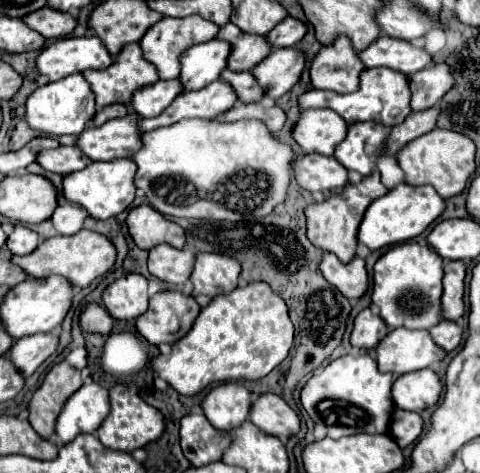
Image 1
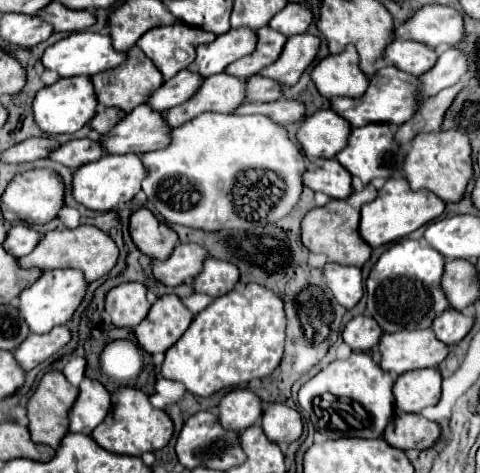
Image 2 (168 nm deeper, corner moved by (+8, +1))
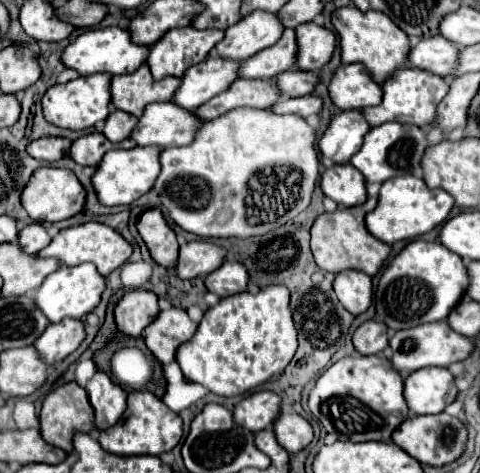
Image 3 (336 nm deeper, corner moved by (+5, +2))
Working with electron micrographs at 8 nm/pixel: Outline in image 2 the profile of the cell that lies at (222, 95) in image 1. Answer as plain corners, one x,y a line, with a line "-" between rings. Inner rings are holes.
226,72
208,76
196,94
166,110
162,116
170,128
176,128
204,112
234,112
244,102
244,80

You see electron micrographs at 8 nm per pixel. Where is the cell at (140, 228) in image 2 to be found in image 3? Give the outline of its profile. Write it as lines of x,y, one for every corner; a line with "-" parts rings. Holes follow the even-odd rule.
159,209
145,211
137,223
137,231
143,237
155,263
159,263
167,269
177,265
179,243
177,243
175,231
167,225
167,221

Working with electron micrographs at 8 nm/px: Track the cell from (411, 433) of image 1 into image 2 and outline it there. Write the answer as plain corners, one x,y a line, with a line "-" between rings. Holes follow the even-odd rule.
398,412
394,420
384,430
384,440
388,440
390,446
408,450
426,450
430,448
440,434
440,426
420,414
406,414

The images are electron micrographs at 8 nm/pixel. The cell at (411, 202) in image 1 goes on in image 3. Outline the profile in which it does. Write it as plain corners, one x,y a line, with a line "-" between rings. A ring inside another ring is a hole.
413,175
393,177
387,179
379,191
379,201
375,211
367,213
367,229
383,243
395,243
395,241
413,241
415,237
421,237
429,231
433,231
437,225
441,225
451,207
455,205
453,197
445,193
443,189
429,189
423,179

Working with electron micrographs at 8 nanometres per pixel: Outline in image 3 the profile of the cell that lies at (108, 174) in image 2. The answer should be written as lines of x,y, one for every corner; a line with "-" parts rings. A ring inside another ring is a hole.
155,145
133,147
133,149
113,149
111,153
105,153
101,165
97,167
97,173
93,175
93,187
97,191
99,201
103,205
131,205
141,195
145,195
161,173
159,153
161,149

